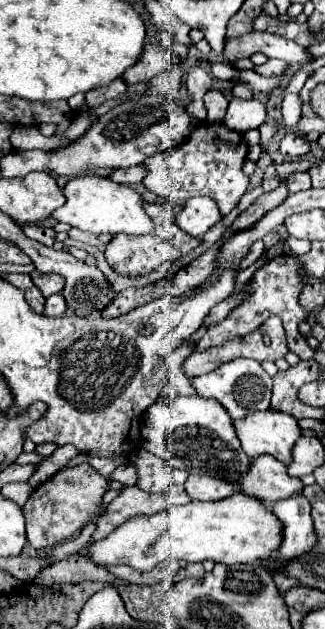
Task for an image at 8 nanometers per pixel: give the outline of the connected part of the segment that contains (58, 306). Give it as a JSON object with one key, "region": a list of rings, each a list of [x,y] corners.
{"region":[[[56,293],[56,295],[50,295],[46,299],[46,309],[44,309],[44,315],[46,317],[62,317],[66,313],[66,301],[62,297],[62,293]]]}

